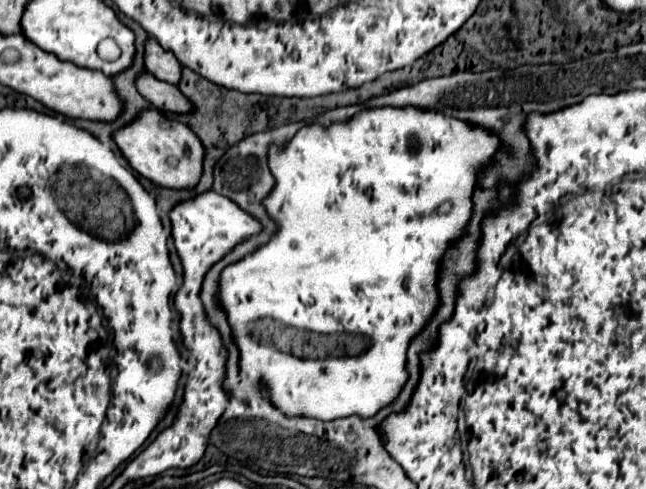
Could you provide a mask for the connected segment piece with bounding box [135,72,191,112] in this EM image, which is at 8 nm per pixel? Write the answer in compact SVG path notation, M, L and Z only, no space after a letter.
M143 72L137 76L135 86L139 94L151 102L151 106L159 108L161 112L187 112L191 110L191 102L179 92L175 84L167 84L159 78L155 78L149 72Z

